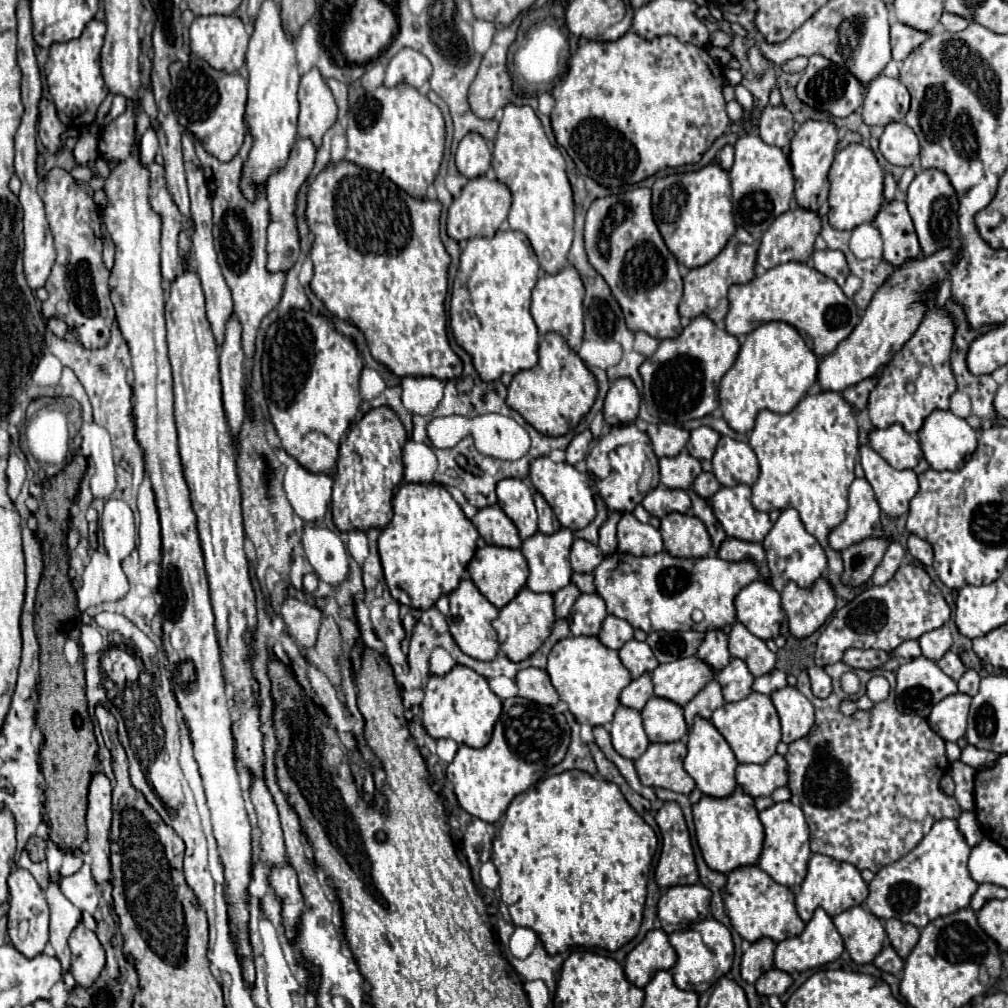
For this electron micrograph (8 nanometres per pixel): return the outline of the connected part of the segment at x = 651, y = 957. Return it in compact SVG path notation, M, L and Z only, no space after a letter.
M650 930L644 940L626 956L624 974L626 978L644 988L656 972L670 970L676 962L676 952L668 942L668 934L664 930Z

